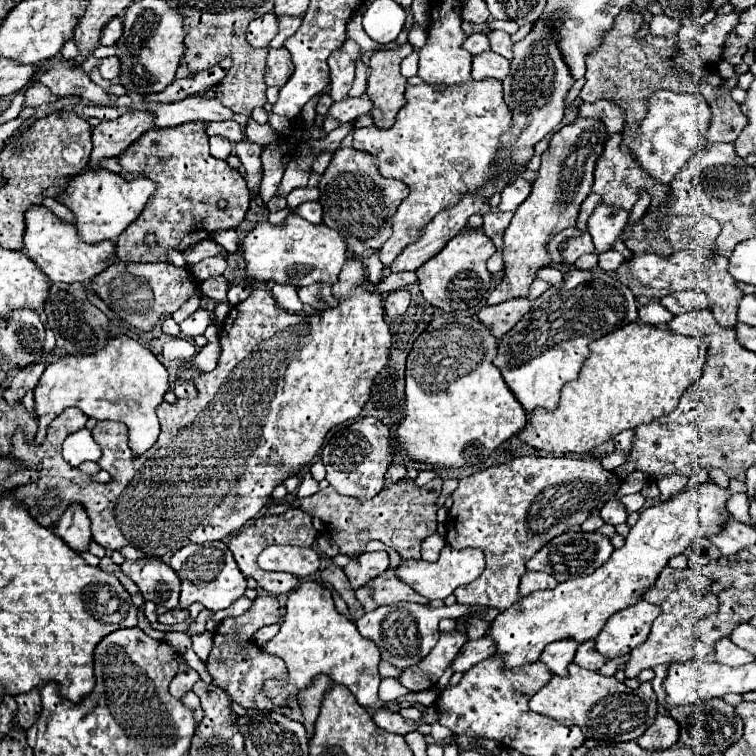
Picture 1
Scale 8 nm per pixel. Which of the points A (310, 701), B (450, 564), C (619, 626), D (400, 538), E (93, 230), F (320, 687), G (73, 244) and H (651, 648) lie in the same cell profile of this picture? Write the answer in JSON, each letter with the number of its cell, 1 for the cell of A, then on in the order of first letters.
{"A":1,"B":2,"C":3,"D":4,"E":5,"F":1,"G":6,"H":7}

